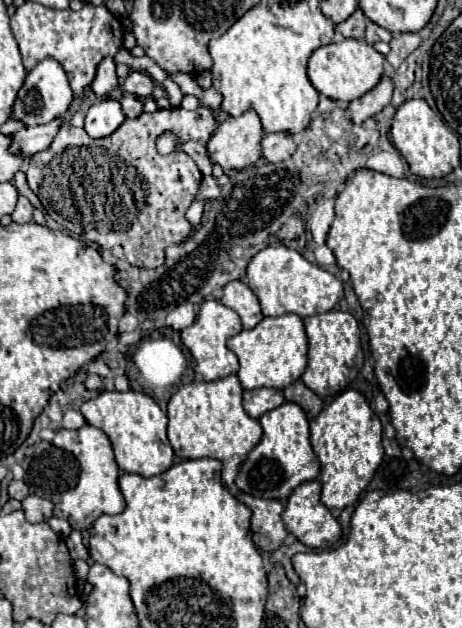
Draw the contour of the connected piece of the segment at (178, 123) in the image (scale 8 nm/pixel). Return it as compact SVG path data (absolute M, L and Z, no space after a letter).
M202 105L194 111L176 107L158 109L154 113L142 113L138 119L126 119L110 137L104 139L92 139L86 135L84 129L62 125L50 147L30 157L26 169L28 185L38 195L46 213L64 229L72 231L76 237L88 243L98 243L102 251L110 253L120 261L126 261L128 265L140 269L154 269L164 263L166 247L172 243L182 243L192 231L192 225L186 221L184 213L194 201L202 179L200 169L186 153L176 151L166 157L158 155L154 145L156 137L172 129L182 143L188 139L208 141L214 127L216 121L212 117L212 111Z

